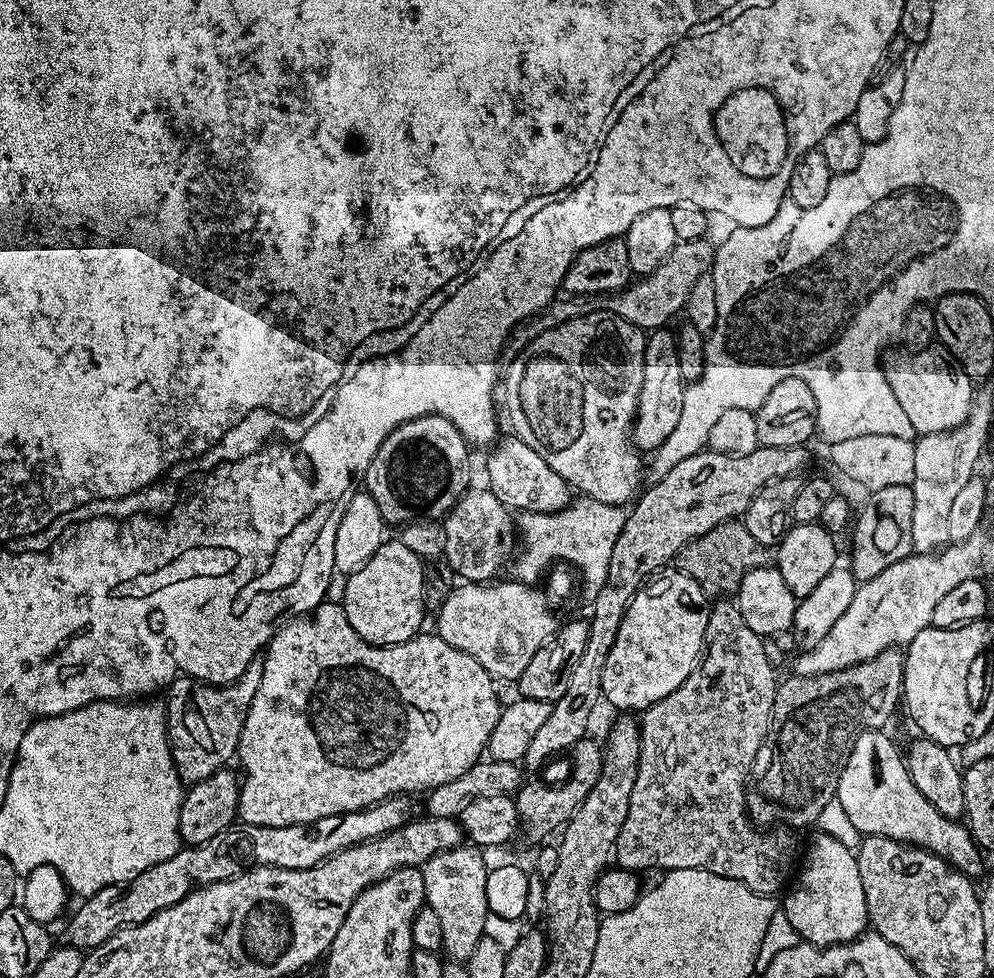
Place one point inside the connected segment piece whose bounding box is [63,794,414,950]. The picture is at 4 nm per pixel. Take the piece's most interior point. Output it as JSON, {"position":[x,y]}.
{"position":[242,846]}

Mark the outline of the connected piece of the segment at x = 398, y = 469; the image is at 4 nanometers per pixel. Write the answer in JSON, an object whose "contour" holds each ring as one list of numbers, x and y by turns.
{"contour":[[414,418,397,426,378,446,378,454,362,474,363,487,378,502,378,510,389,526,443,521,469,487,468,451,468,441,446,418]]}

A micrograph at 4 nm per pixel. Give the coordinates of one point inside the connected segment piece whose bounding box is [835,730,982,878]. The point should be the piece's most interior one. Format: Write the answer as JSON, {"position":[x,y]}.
{"position":[875,788]}

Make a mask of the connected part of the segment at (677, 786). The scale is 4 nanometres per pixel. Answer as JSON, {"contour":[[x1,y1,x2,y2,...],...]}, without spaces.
{"contour":[[717,599,708,613,704,650,686,682,682,682,674,694,666,694,662,702,654,702,654,706,643,709,641,716,644,717,638,720,638,772,634,788,630,790,630,810,626,822,622,822,614,849,614,860,619,867,706,870,742,882,750,890,770,897,775,897,776,891,789,883,798,864,795,838,763,836,760,833,763,831,748,815,748,775,768,736,768,727,774,724,772,711,778,687,778,675,772,669,772,660,764,644,765,637,754,634,754,630,746,626,746,618,742,618,740,609,731,599]]}

